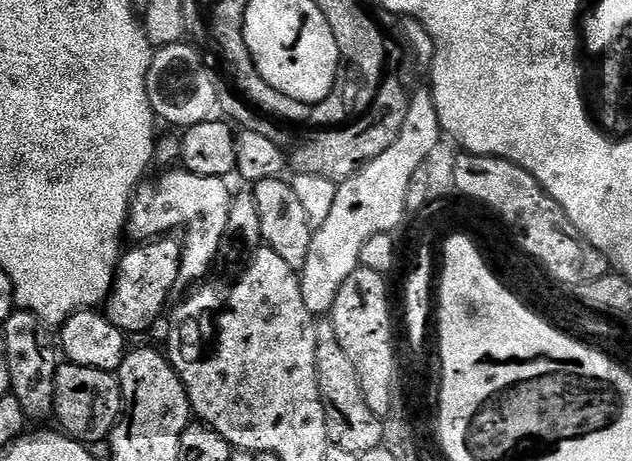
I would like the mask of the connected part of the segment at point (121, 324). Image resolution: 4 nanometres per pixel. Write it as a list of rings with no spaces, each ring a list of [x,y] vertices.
[[[170,235],[143,241],[137,247],[130,248],[118,258],[114,287],[104,305],[107,319],[127,335],[148,332],[157,323],[158,316],[167,312],[171,304],[170,292],[178,285],[178,272],[182,262],[182,242]]]

